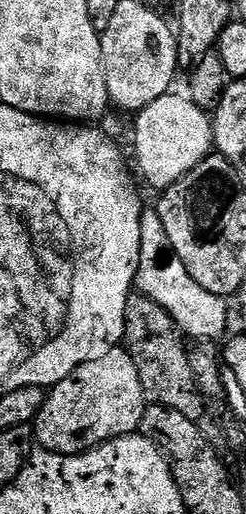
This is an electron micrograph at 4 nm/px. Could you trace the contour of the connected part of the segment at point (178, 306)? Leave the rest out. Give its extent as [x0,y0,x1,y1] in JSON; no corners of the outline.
[136,207,227,339]

